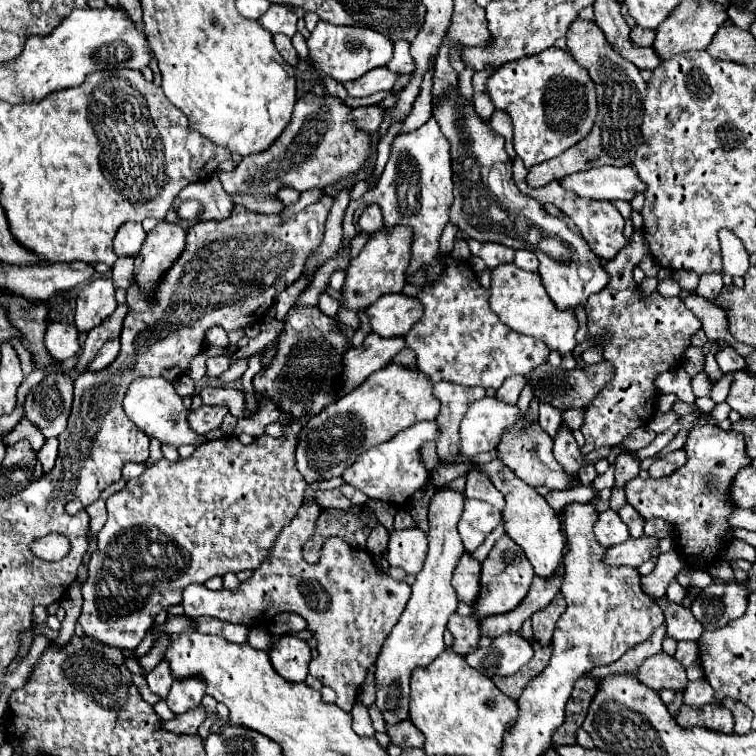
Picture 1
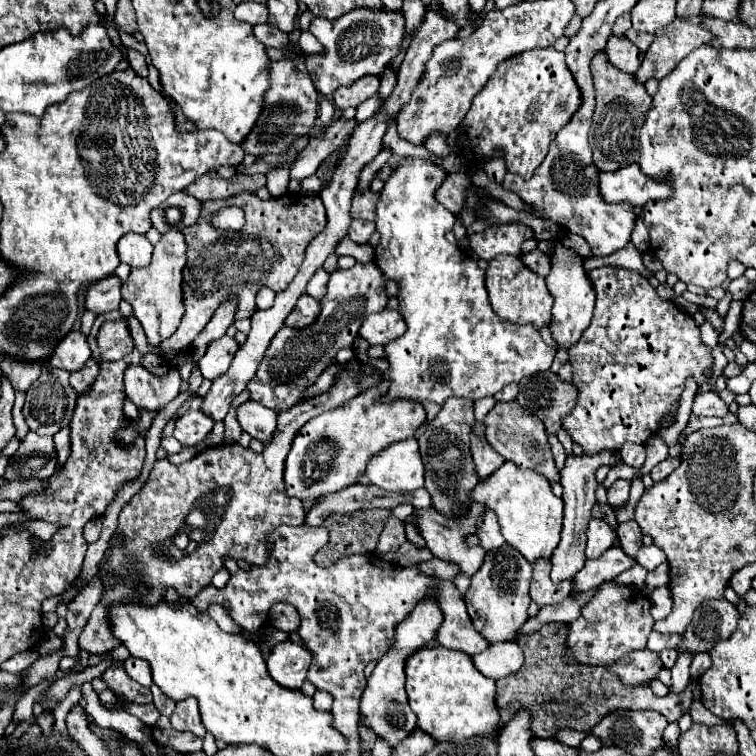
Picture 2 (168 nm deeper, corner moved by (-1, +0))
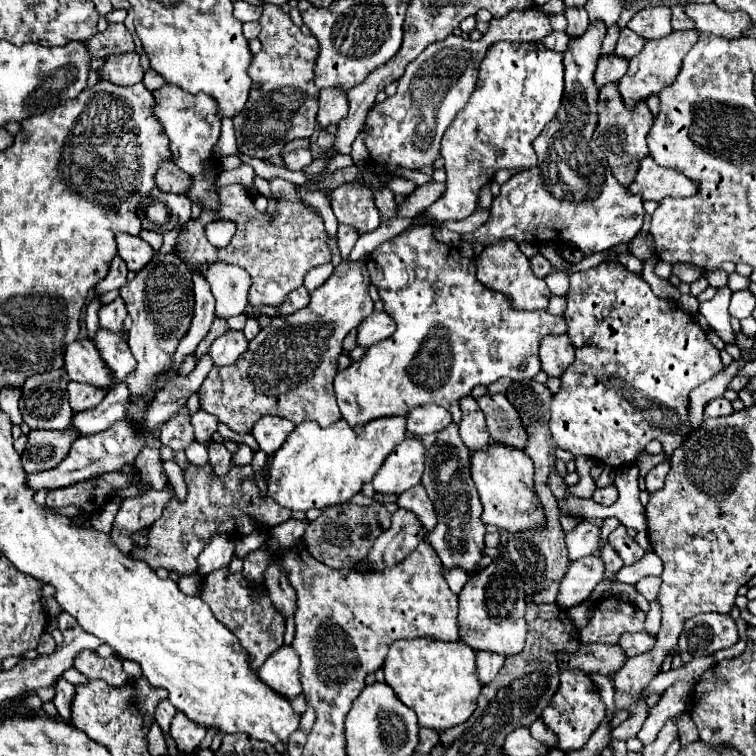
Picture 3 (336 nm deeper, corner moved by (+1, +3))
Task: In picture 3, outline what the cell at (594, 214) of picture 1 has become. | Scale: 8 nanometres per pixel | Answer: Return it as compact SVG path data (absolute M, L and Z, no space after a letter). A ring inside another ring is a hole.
M596 20L596 24L592 22L582 36L570 38L568 50L564 52L564 102L554 120L534 140L538 166L528 172L516 172L506 184L502 184L500 196L492 202L490 218L476 232L466 234L466 242L478 242L484 246L504 238L514 242L538 242L548 240L548 234L556 234L556 240L574 244L584 252L584 256L590 256L596 252L606 252L620 242L630 242L640 232L644 218L642 196L628 196L628 192L624 192L624 186L612 176L608 162L604 160L604 152L592 142L598 100L594 70L602 54L600 48L604 36L606 24ZM562 142L576 142L576 152L568 154L562 148ZM570 156L576 156L576 162L570 160ZM514 188L520 188L526 194L524 202L518 206L508 200L510 190Z

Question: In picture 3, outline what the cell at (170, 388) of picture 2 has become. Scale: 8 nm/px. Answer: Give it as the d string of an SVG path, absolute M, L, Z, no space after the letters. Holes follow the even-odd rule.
M98 328L96 334L96 346L106 360L106 364L112 368L116 380L126 380L136 370L136 360L128 348L126 342L122 342L118 336L112 336L112 332Z

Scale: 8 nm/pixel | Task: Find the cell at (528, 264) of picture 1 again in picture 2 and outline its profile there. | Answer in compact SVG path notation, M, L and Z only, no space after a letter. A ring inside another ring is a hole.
M538 249L522 255L522 263L524 263L526 267L530 267L534 273L542 275L542 277L546 277L546 275L550 273L550 257L548 257L546 253L538 251Z

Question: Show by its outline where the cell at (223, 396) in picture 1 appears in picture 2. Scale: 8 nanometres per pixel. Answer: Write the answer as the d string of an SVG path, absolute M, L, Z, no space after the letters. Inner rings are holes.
M248 401L238 407L238 421L242 429L260 443L270 443L274 431L276 431L276 411L270 411L262 407L260 403Z

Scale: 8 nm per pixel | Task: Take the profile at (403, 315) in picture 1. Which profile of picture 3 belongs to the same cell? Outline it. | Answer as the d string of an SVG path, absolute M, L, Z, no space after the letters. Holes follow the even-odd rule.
M372 312L360 326L358 326L358 344L372 346L390 338L396 330L396 322L386 312Z

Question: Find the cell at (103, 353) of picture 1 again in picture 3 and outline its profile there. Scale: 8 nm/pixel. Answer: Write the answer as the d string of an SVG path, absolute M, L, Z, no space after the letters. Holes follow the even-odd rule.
M116 298L114 302L100 308L100 328L106 328L106 330L118 334L122 340L128 340L128 332L122 326L126 316L128 316L128 312L126 312L124 302L120 298Z

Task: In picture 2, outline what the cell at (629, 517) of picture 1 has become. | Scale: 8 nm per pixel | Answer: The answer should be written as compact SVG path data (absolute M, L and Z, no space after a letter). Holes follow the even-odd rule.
M636 521L620 523L620 527L618 527L618 539L620 539L622 551L626 551L626 555L630 555L634 559L636 551L642 547L642 531L640 531L638 523Z

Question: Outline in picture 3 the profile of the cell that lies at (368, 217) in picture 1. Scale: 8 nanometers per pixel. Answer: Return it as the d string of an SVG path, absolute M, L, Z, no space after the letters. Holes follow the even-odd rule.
M346 224L338 226L338 248L340 248L340 254L344 260L348 258L348 252L354 248L358 238L360 238L360 232L356 228L346 226Z

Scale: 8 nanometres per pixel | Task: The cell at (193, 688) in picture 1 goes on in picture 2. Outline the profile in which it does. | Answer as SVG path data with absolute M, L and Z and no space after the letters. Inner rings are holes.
M192 697L176 703L176 709L170 717L170 723L176 731L190 731L190 733L198 735L200 739L206 737L206 729L202 727L200 713L198 713L198 701L194 701Z

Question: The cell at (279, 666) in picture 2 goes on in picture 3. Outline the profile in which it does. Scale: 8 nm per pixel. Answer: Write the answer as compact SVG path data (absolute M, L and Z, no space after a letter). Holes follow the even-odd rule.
M284 644L276 652L268 656L268 660L258 670L258 676L276 692L286 698L294 698L302 692L300 676L298 676L300 656L294 652L292 646Z

